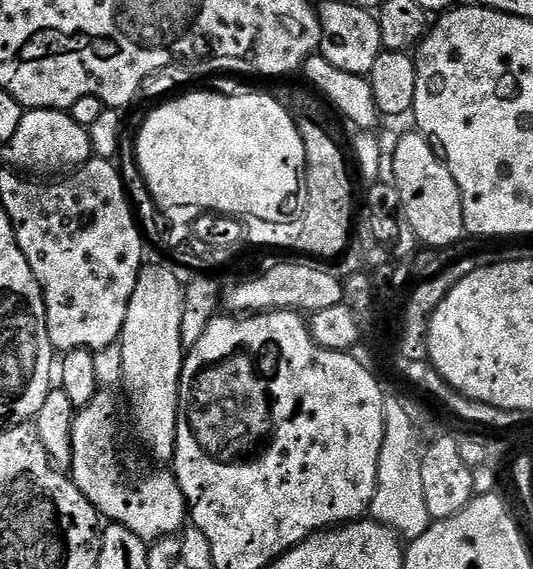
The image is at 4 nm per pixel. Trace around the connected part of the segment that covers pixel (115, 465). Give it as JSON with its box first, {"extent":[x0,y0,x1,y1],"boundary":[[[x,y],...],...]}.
{"extent":[69,392,189,540],"boundary":[[[99,392],[87,406],[78,407],[71,432],[71,465],[69,477],[108,523],[129,528],[144,540],[162,534],[178,535],[189,518],[187,500],[174,473],[167,468],[155,468],[144,478],[130,478],[123,471],[115,434],[107,430],[107,422],[115,418],[115,398],[111,392]]]}

